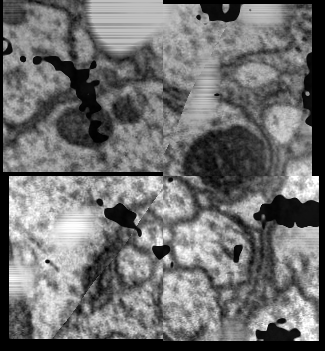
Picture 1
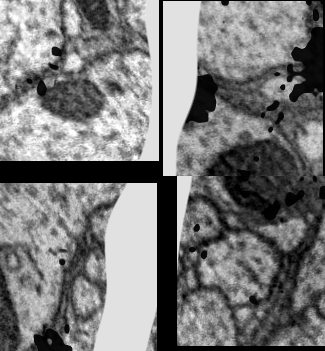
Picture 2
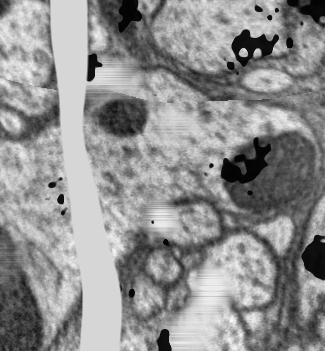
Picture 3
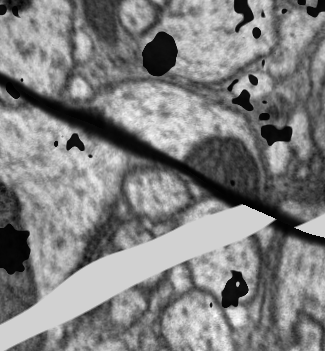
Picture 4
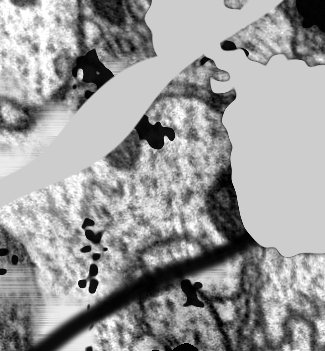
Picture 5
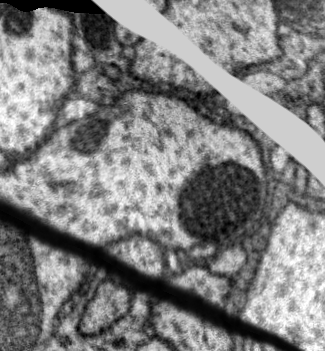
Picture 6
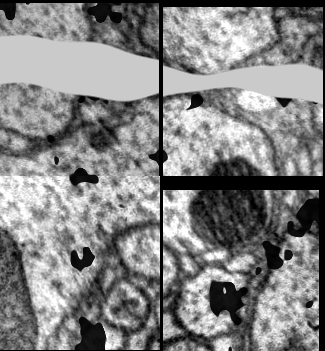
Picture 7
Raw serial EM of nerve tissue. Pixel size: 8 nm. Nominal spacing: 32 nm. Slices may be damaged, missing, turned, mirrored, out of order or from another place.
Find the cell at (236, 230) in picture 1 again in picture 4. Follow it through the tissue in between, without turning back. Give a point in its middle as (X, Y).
(224, 261)

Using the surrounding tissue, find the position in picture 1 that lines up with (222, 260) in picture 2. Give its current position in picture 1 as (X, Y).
(200, 240)

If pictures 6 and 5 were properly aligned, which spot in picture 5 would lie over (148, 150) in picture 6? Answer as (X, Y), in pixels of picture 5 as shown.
(176, 159)

